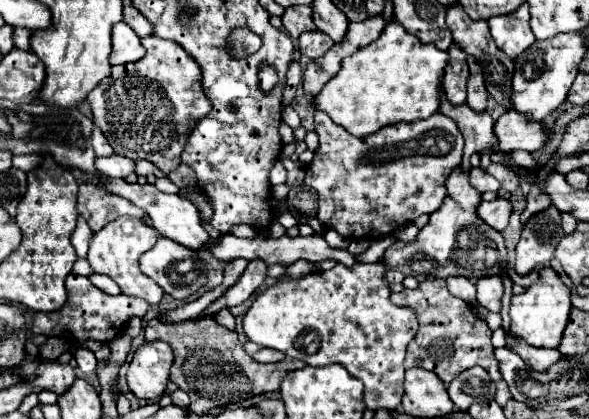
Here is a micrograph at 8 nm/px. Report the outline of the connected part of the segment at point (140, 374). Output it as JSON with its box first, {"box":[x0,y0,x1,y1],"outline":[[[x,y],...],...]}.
{"box":[128,341,172,401],"outline":[[[148,341],[140,345],[128,367],[130,391],[146,401],[156,401],[164,395],[172,367],[172,349],[164,341]]]}

